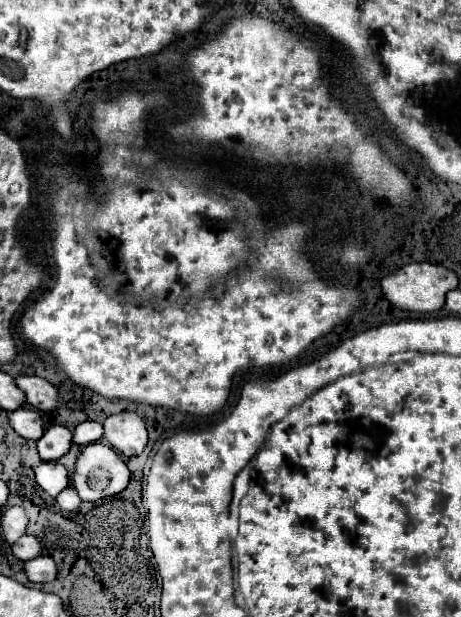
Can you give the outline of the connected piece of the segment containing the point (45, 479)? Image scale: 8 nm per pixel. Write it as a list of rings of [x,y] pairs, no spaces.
[[[45,461],[35,469],[35,481],[47,495],[57,497],[57,493],[67,487],[67,471],[59,463]]]

